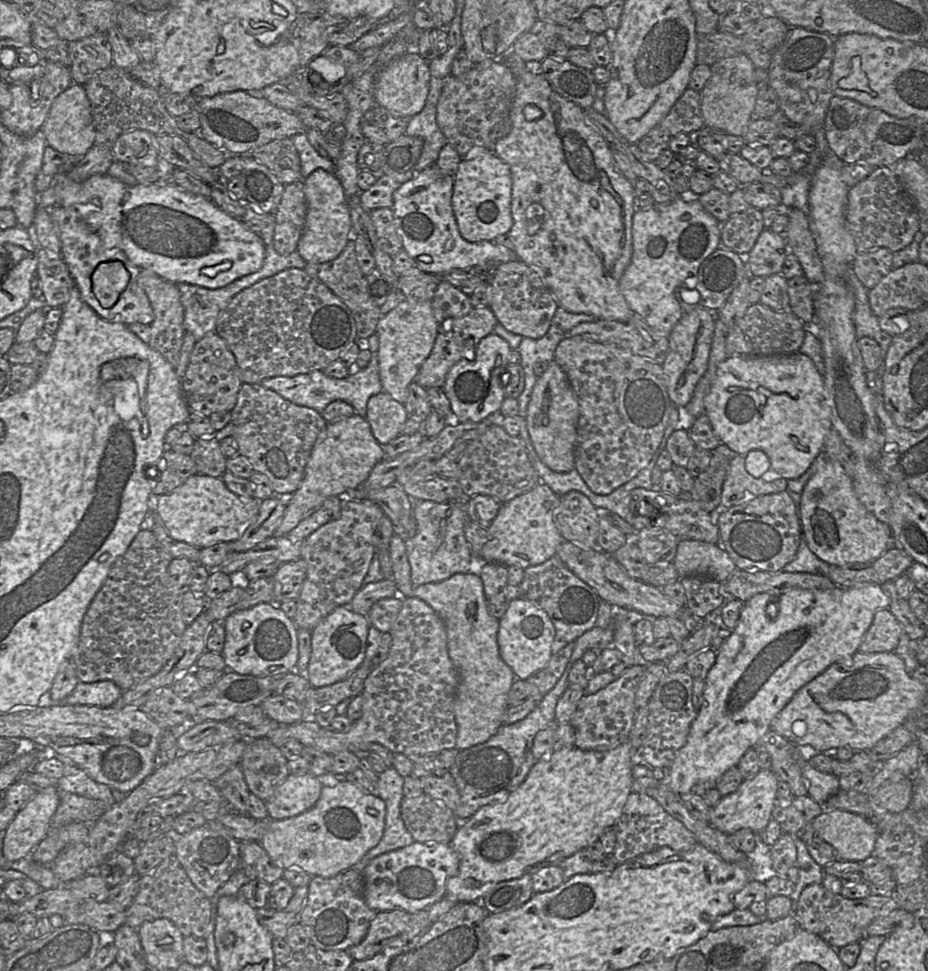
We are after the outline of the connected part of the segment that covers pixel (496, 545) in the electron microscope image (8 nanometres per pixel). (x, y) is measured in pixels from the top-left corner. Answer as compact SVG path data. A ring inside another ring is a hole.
M539 482L530 491L506 503L501 503L497 516L488 527L488 540L480 557L486 562L516 565L522 569L542 564L554 557L557 547L565 540L554 523L554 511L560 504L560 496Z

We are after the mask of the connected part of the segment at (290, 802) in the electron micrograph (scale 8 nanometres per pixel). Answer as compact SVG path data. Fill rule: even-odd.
M310 772L304 775L288 774L265 801L268 817L282 820L311 809L318 801L323 784Z

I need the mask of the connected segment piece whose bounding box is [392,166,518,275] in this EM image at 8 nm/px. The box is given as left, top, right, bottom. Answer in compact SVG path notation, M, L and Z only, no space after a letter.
M437 166L428 167L412 179L402 184L393 193L393 206L397 233L402 241L402 248L415 261L416 266L429 274L444 275L454 269L468 270L480 263L496 260L502 263L518 259L514 250L497 245L494 241L468 242L460 234L452 208L454 179Z

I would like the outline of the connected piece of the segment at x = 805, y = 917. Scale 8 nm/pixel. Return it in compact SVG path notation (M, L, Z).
M810 884L802 892L795 915L800 928L818 935L834 949L851 943L859 943L866 936L866 928L877 918L889 916L899 909L896 889L888 895L869 895L862 899L848 899L834 894L822 884Z

